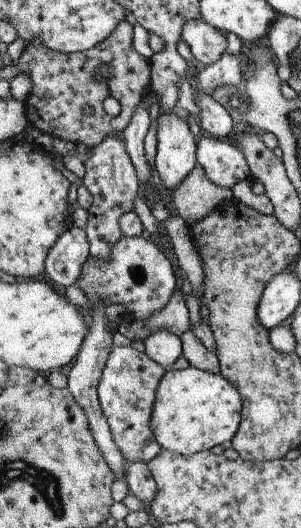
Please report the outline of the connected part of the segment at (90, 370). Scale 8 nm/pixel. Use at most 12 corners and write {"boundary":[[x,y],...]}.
{"boundary":[[105,305],[91,309],[67,389],[114,479],[127,462],[113,443],[97,384],[112,348]]}

